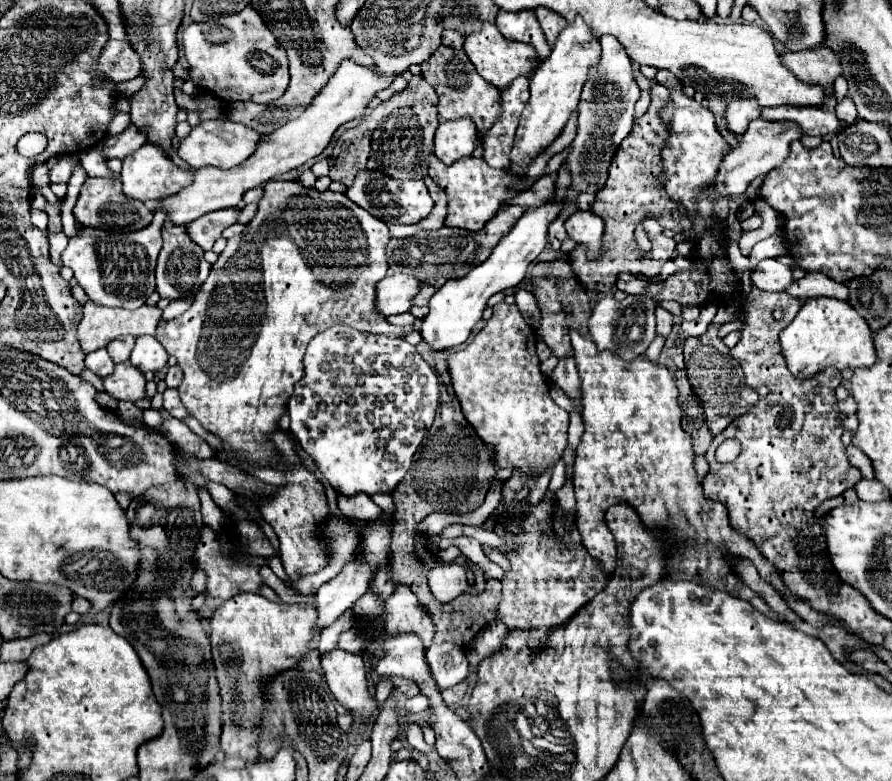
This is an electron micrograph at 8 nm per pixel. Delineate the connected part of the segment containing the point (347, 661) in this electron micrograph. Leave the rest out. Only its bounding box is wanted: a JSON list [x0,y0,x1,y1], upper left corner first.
[322,650,378,722]

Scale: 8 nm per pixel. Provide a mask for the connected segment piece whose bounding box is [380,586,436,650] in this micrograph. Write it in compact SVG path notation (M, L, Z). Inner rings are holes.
M398 586L384 604L380 628L390 634L418 634L424 648L428 650L434 638L434 624L428 610L418 602L418 598L406 586Z

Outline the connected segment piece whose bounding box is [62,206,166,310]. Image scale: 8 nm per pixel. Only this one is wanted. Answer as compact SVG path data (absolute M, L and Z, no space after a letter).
M156 206L154 222L138 232L118 234L80 228L80 236L70 238L66 250L62 252L62 264L74 270L76 282L84 288L90 300L112 308L140 308L156 290L154 268L158 252L162 248L164 218L166 212Z

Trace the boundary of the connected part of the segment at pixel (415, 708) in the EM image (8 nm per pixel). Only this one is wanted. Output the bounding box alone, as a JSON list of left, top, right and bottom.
[406,694,430,712]

